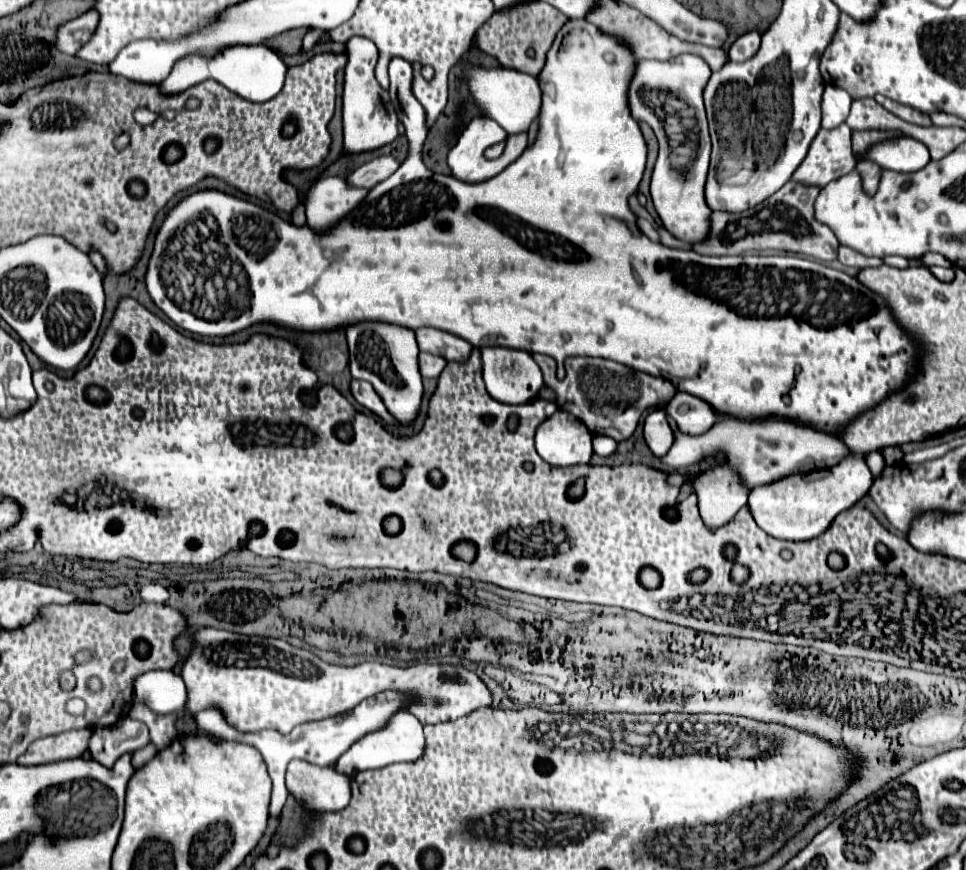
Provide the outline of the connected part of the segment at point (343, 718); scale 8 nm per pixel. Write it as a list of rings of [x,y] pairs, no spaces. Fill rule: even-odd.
[[[385,690],[377,696],[371,696],[367,700],[363,700],[359,706],[355,706],[353,710],[327,718],[327,720],[319,720],[319,722],[307,722],[307,724],[299,724],[293,728],[293,732],[289,736],[281,736],[275,730],[261,730],[261,732],[253,732],[253,734],[243,734],[237,732],[235,728],[231,728],[223,716],[217,710],[203,710],[195,714],[195,722],[199,730],[205,730],[211,736],[223,738],[223,740],[233,740],[233,742],[243,742],[249,746],[255,746],[263,760],[265,758],[285,758],[285,754],[291,754],[291,758],[301,758],[305,762],[311,762],[315,766],[333,766],[339,756],[359,738],[363,738],[365,734],[371,734],[373,730],[381,730],[383,726],[387,726],[387,722],[391,720],[391,716],[395,712],[401,712],[403,708],[407,708],[411,704],[411,698],[405,696],[403,692],[397,690]]]

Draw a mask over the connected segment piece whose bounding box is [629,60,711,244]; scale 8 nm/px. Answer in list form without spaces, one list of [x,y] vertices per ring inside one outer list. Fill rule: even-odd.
[[[649,60],[637,62],[637,72],[629,86],[629,108],[633,118],[637,122],[647,122],[659,140],[659,156],[651,178],[651,198],[663,226],[675,238],[697,244],[707,238],[711,216],[711,210],[703,196],[711,154],[703,98],[697,94],[695,98],[691,98],[691,94],[685,96],[657,86],[659,82],[653,82],[655,78],[651,76],[649,68]]]

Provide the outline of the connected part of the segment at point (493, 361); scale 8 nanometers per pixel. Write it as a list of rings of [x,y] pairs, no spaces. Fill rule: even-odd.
[[[481,348],[483,380],[491,398],[503,404],[525,404],[543,388],[543,374],[529,352],[513,348]]]

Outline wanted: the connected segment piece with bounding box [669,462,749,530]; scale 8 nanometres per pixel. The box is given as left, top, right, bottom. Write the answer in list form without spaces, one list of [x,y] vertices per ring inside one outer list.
[[[721,462],[715,468],[705,470],[703,474],[697,474],[697,476],[683,476],[683,474],[673,472],[669,476],[669,482],[671,484],[673,482],[677,482],[677,484],[689,484],[691,482],[695,494],[699,496],[699,512],[701,512],[701,518],[703,518],[703,522],[711,530],[727,524],[741,510],[741,506],[747,504],[747,496],[749,496],[749,488],[743,486],[743,480],[735,474],[735,470],[727,462]]]

